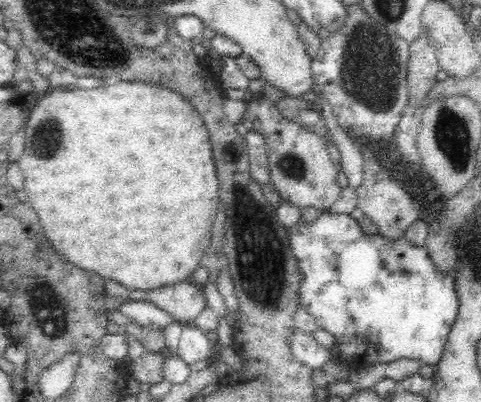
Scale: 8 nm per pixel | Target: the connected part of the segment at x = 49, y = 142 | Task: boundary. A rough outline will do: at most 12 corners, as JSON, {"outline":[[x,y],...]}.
{"outline":[[50,89],[17,160],[66,263],[186,281],[220,196],[191,101]]}

